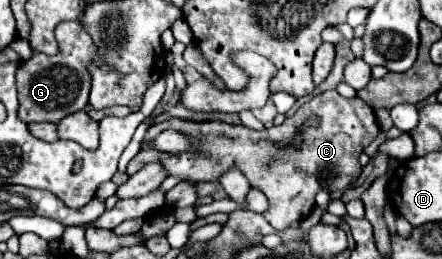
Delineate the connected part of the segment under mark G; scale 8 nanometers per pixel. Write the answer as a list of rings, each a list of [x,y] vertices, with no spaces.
[[[61,22],[57,26],[57,44],[59,44],[59,52],[55,56],[45,56],[45,54],[33,52],[33,58],[23,62],[17,70],[19,104],[21,104],[19,106],[19,118],[25,124],[31,124],[31,122],[53,122],[53,124],[57,124],[67,114],[83,110],[87,100],[89,100],[89,70],[87,70],[87,66],[91,64],[91,60],[95,56],[93,40],[89,38],[89,34],[85,34],[81,30],[79,22]]]

